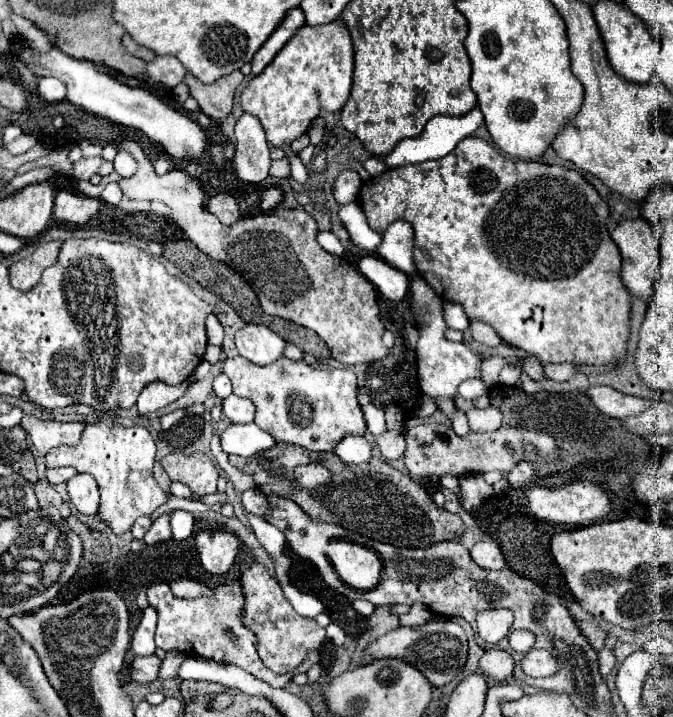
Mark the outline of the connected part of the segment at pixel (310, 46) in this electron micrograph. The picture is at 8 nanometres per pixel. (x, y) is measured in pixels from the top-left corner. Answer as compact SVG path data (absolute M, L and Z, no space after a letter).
M338 18L328 24L308 26L304 24L282 46L274 60L262 74L254 76L242 90L240 104L248 114L258 116L266 132L266 140L272 146L292 142L302 136L308 124L320 116L322 110L338 112L350 96L354 70L354 48L346 24Z

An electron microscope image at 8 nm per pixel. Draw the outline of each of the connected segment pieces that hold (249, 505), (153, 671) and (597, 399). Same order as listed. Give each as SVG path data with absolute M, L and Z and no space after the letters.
M250 488L250 490L246 490L246 492L242 494L242 506L244 506L248 512L260 516L260 518L266 518L266 512L264 512L264 510L266 510L266 498L264 498L264 494L258 492L256 488Z
M136 656L132 662L132 680L140 684L150 684L158 678L160 666L162 666L162 660L158 656L146 656L146 658Z
M592 386L592 388L588 388L586 394L596 404L596 408L600 408L600 412L604 412L610 418L636 416L636 414L640 414L652 406L650 400L626 396L626 394L610 388L610 386Z

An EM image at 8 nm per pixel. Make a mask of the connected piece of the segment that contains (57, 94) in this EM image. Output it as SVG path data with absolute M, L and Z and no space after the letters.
M40 78L40 82L38 82L38 94L40 94L46 102L64 100L64 96L66 96L64 82L60 82L60 80L56 80L56 78Z

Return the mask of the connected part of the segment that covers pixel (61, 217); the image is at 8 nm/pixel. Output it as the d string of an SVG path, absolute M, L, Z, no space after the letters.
M60 190L56 194L56 204L54 204L54 218L58 222L68 222L68 224L78 224L84 226L90 216L98 212L98 200L82 194L74 194L68 190Z

